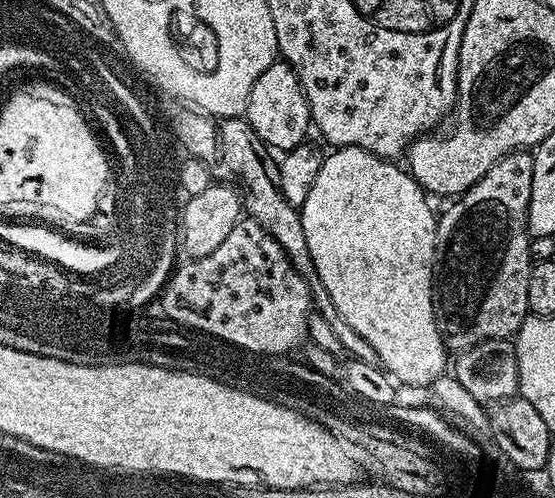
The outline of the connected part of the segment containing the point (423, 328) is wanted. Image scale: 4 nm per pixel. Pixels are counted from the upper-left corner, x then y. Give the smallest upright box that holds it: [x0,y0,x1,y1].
[301,147,449,389]

